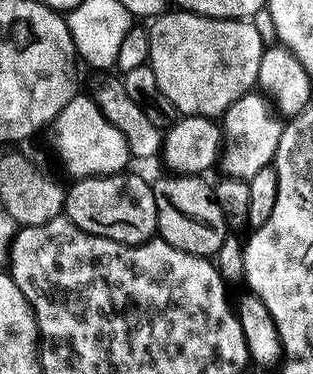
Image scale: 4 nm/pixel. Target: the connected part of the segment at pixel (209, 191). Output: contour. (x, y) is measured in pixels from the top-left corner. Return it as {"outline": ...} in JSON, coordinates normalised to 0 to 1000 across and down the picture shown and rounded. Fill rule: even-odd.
{"outline":[[[565,465],[546,468],[540,473],[546,481],[492,481],[486,500],[492,505],[492,527],[498,529],[498,572],[505,575],[505,618],[502,628],[514,634],[521,642],[534,642],[540,652],[550,658],[562,658],[562,668],[588,668],[601,679],[613,679],[617,684],[655,684],[661,690],[681,687],[687,676],[706,663],[706,652],[716,647],[722,631],[728,628],[728,602],[722,586],[716,583],[716,572],[703,561],[703,551],[690,540],[690,529],[684,527],[684,505],[665,489],[655,492],[655,479],[645,471],[575,471]]]}

